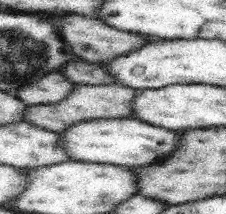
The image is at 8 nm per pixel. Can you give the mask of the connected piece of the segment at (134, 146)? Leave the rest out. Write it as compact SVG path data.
M96 119L81 121L57 134L69 160L108 164L125 168L147 166L165 160L177 148L177 134L172 130L149 126L145 121L125 119Z

